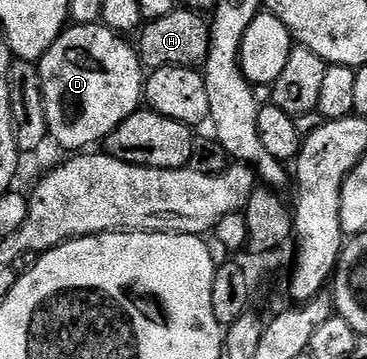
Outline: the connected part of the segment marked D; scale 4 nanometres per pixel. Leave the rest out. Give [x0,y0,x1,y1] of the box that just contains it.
[37,22,144,154]

